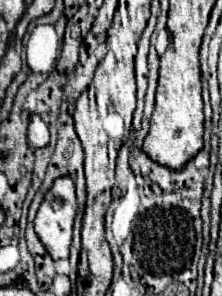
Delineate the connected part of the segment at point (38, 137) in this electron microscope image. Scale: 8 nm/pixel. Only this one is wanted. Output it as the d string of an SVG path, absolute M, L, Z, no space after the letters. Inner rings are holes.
M30 116L30 130L28 130L28 142L38 148L38 146L44 146L48 144L48 126L38 118L38 116Z

